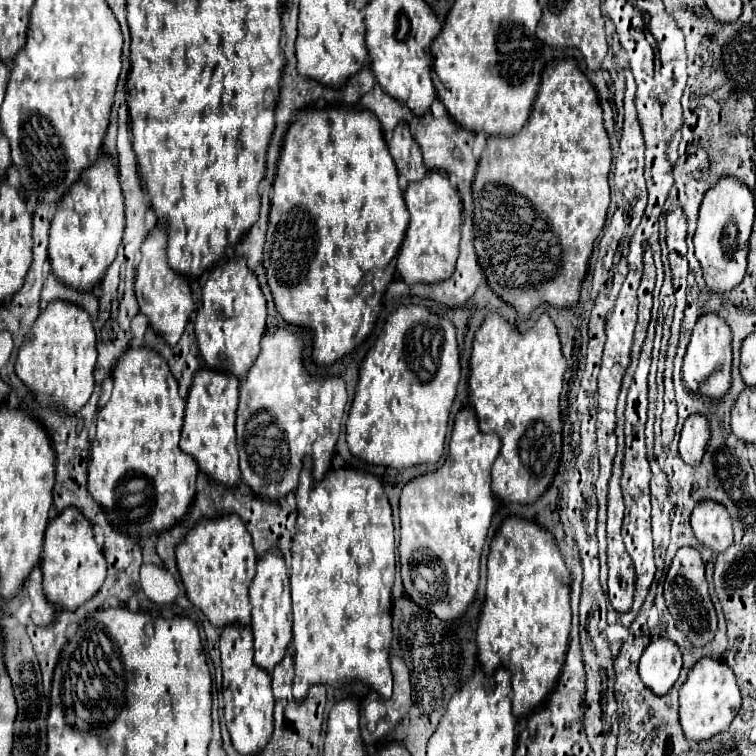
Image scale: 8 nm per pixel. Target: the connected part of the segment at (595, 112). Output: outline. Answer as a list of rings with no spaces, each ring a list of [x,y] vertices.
[[[559,59],[543,71],[529,121],[519,135],[487,139],[473,181],[475,251],[491,289],[525,319],[541,303],[557,309],[571,309],[579,303],[589,257],[611,201],[609,169],[611,143],[603,125],[601,103],[595,87],[579,71],[575,59]]]

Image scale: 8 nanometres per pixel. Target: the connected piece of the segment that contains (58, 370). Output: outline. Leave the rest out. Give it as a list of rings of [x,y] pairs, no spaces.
[[[51,301],[19,347],[15,373],[41,407],[55,407],[65,415],[75,415],[93,393],[95,363],[97,337],[87,311],[73,303]]]

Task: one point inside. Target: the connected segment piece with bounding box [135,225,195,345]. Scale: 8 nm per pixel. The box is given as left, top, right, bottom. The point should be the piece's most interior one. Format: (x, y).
(164, 297)

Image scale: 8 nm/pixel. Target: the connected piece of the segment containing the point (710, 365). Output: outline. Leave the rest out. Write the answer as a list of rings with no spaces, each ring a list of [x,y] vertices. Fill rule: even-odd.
[[[715,313],[701,315],[693,327],[691,341],[683,359],[683,383],[705,397],[723,397],[731,385],[731,329],[723,317]]]

